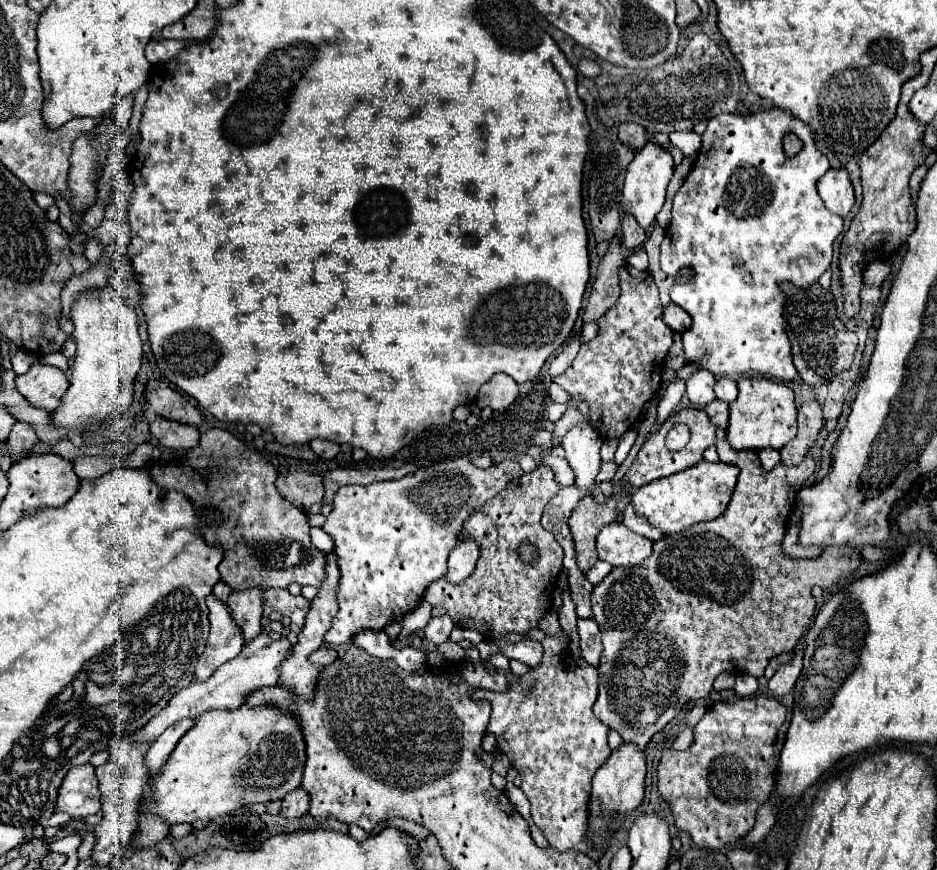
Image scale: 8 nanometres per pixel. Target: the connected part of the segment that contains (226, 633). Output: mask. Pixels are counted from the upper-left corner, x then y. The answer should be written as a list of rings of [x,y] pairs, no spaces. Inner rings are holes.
[[[208,597],[206,605],[210,609],[210,635],[196,665],[194,675],[198,681],[206,681],[222,663],[234,659],[244,645],[242,631],[232,621],[228,607],[214,597]]]

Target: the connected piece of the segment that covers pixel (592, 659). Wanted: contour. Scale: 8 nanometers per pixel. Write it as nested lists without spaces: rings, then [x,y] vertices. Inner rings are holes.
[[[578,619],[578,635],[580,635],[580,655],[592,667],[598,667],[602,655],[600,629],[594,619]]]

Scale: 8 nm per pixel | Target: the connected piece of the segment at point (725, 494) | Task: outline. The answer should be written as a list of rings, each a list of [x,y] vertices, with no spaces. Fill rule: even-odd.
[[[700,461],[698,465],[686,471],[654,481],[652,485],[646,485],[644,489],[636,489],[632,495],[632,505],[638,515],[646,517],[664,535],[672,535],[692,527],[694,523],[712,521],[720,517],[730,503],[732,491],[736,487],[736,479],[738,479],[736,465]]]

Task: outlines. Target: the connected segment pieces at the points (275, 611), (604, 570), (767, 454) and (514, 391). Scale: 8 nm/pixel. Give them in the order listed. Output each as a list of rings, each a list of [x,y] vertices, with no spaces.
[[[266,589],[264,591],[264,617],[282,615],[290,619],[290,629],[294,633],[302,631],[310,601],[302,595],[290,595],[286,589]]]
[[[596,561],[594,565],[592,565],[592,569],[586,573],[586,579],[592,583],[592,585],[598,585],[608,573],[612,571],[612,565],[608,565],[606,561]]]
[[[764,449],[764,453],[758,453],[760,455],[760,461],[762,461],[762,467],[766,471],[774,469],[778,463],[780,463],[780,451],[778,449]]]
[[[498,373],[492,377],[492,381],[488,381],[480,393],[478,393],[475,404],[483,409],[492,407],[492,409],[508,409],[514,399],[518,397],[518,385],[512,377]]]

